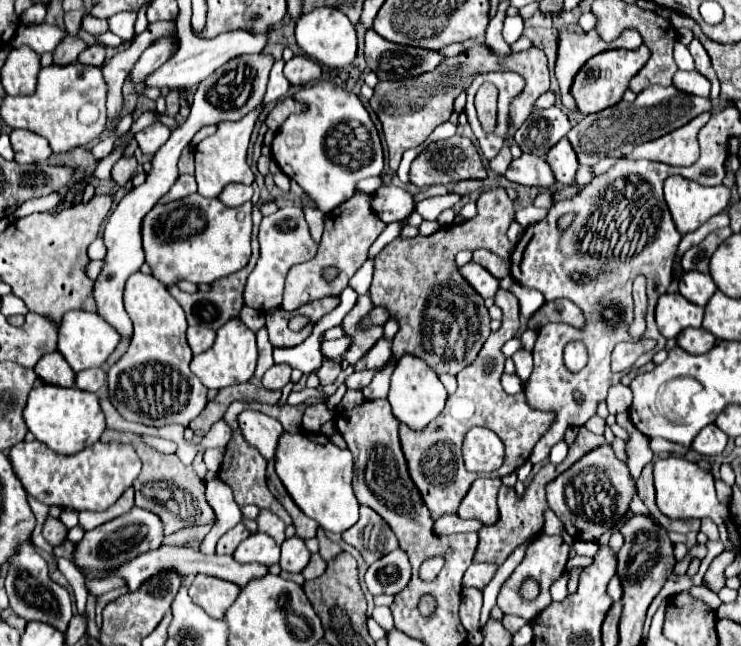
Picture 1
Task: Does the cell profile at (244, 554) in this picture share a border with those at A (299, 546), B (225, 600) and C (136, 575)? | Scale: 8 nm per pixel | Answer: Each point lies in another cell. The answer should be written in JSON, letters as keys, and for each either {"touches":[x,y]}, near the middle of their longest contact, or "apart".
{"A":{"touches":[279,553]},"B":"apart","C":{"touches":[249,562]}}

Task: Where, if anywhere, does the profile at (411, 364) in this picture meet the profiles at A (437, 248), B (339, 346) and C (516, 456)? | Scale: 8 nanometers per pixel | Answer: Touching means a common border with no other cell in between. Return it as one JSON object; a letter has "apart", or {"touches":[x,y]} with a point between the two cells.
{"A":{"touches":[421,360]},"B":"apart","C":{"touches":[429,423]}}

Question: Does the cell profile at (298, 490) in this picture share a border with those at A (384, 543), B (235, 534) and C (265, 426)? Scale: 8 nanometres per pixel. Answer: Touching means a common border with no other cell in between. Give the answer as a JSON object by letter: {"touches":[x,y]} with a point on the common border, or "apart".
{"A":{"touches":[355,523]},"B":"apart","C":{"touches":[276,445]}}

